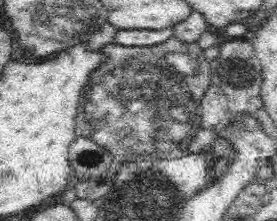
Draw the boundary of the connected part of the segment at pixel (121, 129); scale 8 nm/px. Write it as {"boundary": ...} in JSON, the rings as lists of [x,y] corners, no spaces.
{"boundary":[[[173,35],[167,42],[162,42],[158,45],[148,46],[148,47],[136,47],[136,46],[121,46],[120,44],[109,43],[101,48],[106,54],[109,54],[109,58],[105,60],[97,68],[98,70],[89,79],[88,86],[85,92],[82,94],[80,99],[80,105],[77,120],[77,136],[81,135],[87,138],[93,139],[97,144],[107,147],[113,153],[115,165],[120,166],[125,161],[132,160],[147,160],[147,162],[153,162],[154,160],[171,160],[172,158],[179,158],[185,154],[188,142],[191,137],[200,129],[200,105],[199,102],[203,98],[205,92],[210,88],[210,61],[205,57],[203,49],[195,42],[183,42],[183,40],[175,37]]]}

